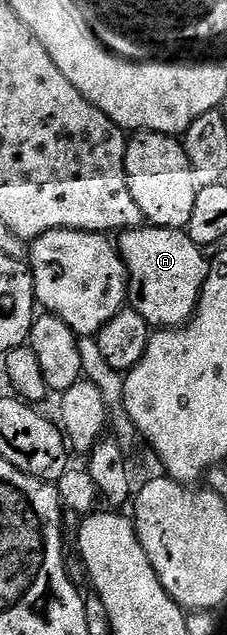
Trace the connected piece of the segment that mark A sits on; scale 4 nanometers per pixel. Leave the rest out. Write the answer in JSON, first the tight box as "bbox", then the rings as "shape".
{"bbox":[117,226,209,329],"shape":[[[144,226],[142,228],[129,228],[126,232],[118,233],[117,247],[123,255],[123,261],[127,267],[127,294],[130,307],[145,318],[152,329],[182,328],[192,316],[195,315],[195,307],[203,293],[203,284],[207,280],[209,260],[204,249],[189,238],[186,231],[181,228],[156,228]]]}

